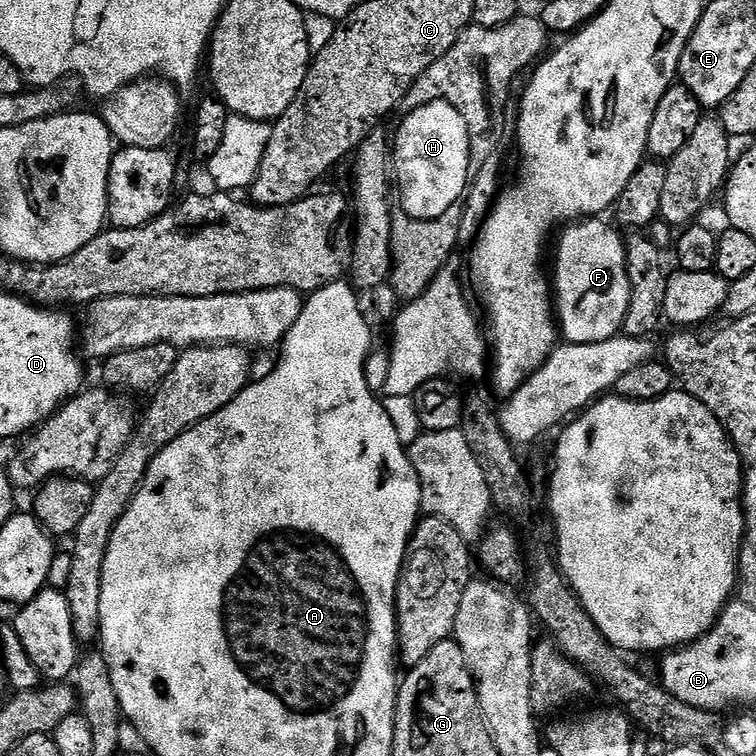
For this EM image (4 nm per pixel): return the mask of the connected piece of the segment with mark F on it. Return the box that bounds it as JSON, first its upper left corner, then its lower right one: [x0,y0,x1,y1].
[554,218,630,344]

